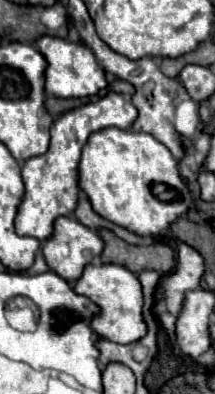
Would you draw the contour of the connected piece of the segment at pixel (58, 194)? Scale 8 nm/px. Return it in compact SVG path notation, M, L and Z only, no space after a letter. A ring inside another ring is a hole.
M108 93L96 103L82 105L78 109L72 109L64 115L60 115L52 129L50 129L50 149L34 159L28 159L22 167L22 179L26 185L26 193L22 199L22 205L18 207L16 215L16 231L20 235L36 237L38 241L46 241L54 233L54 221L64 215L72 215L78 203L78 165L80 165L80 153L90 133L102 131L106 127L118 127L122 131L130 129L132 123L138 117L138 109L132 105L132 101L120 93Z

